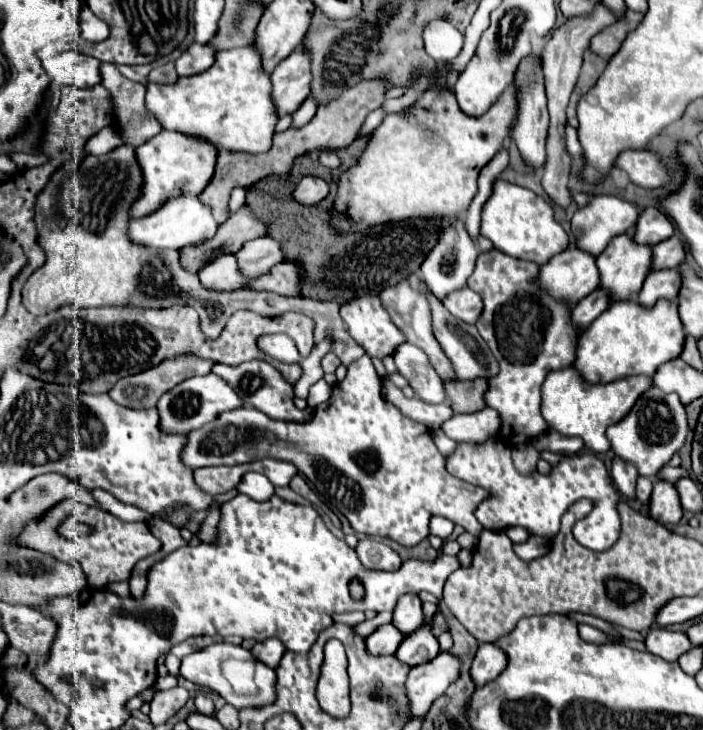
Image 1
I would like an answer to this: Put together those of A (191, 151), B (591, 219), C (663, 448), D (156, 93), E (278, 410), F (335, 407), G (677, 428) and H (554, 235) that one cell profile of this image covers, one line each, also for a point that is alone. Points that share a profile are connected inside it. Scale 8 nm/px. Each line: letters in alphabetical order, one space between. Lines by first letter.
A
B
C G
D
E
F
H

